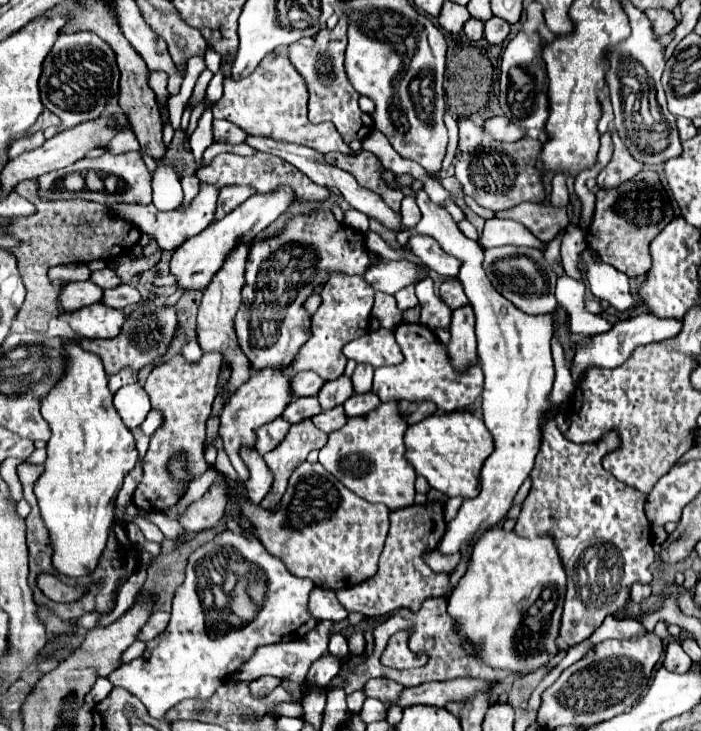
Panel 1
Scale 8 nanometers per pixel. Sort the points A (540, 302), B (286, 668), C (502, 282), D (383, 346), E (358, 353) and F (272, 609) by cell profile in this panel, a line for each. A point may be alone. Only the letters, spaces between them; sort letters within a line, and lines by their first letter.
A C
B
D E
F

